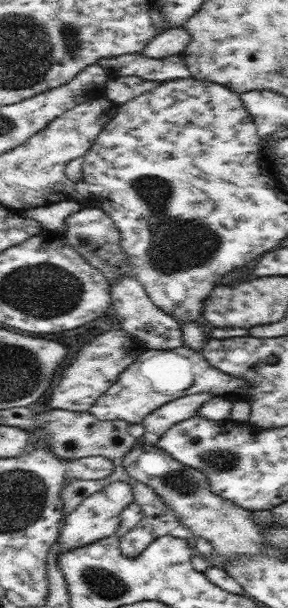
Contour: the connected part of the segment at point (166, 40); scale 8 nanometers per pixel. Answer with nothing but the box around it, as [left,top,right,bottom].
[141,27,190,59]

